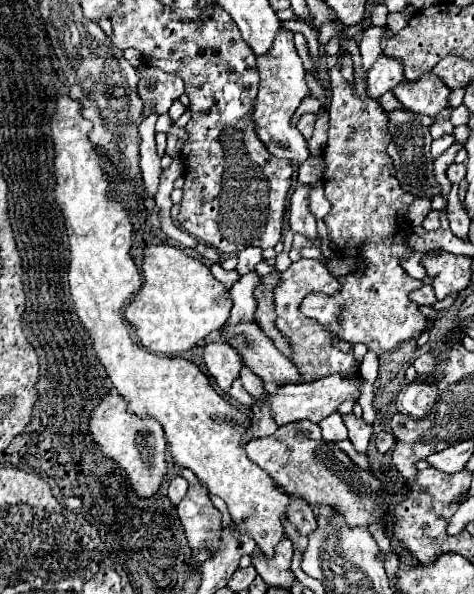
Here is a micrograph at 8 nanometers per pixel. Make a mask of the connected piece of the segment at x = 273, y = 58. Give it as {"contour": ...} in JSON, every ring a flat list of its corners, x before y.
{"contour":[[281,28,277,32,271,52,257,56,257,70,259,70,261,80,259,80,259,90,257,90,257,98,253,104,253,114,251,114,257,138,265,144,269,154,301,164,309,158,309,150,307,150,305,138,299,134,295,126,291,126,291,116,299,108,301,100,309,96,309,86,305,82,305,68,295,50,291,30]]}

